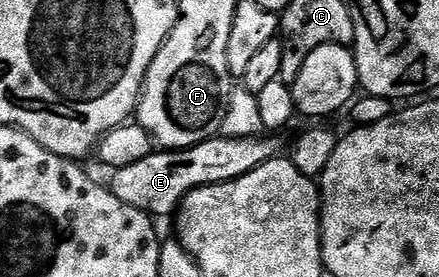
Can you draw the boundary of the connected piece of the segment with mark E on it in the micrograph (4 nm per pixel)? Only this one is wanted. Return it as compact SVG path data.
M219 135L191 148L154 150L150 155L140 158L140 162L132 162L132 166L117 169L113 173L112 190L116 198L120 198L120 202L128 202L151 217L159 218L158 216L166 216L169 212L171 215L192 189L235 180L248 174L256 166L275 159L279 155L278 144L266 139Z

